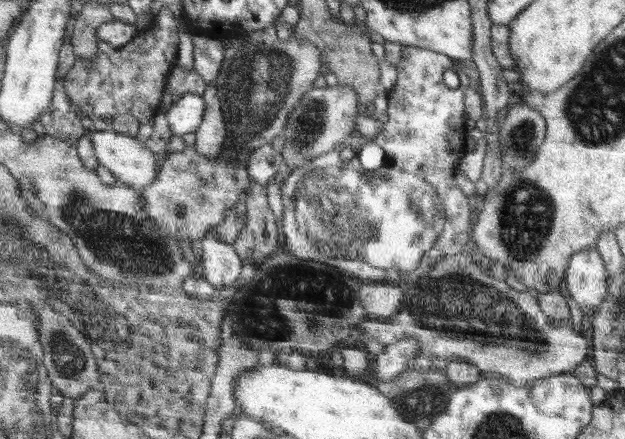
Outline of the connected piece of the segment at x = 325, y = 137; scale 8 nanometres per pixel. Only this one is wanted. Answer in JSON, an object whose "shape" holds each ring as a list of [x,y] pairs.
{"shape":[[[337,84],[308,90],[295,110],[288,114],[284,139],[279,144],[290,170],[303,167],[310,159],[340,148],[348,136],[355,134],[355,120],[359,113],[359,94],[352,85]]]}

